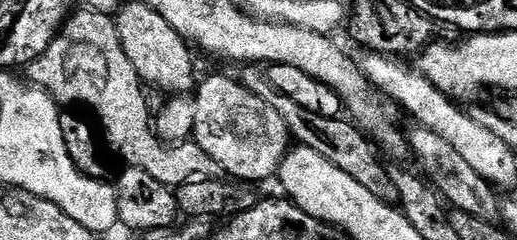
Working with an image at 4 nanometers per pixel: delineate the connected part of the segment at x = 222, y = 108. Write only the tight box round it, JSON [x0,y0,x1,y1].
[192,73,291,184]

